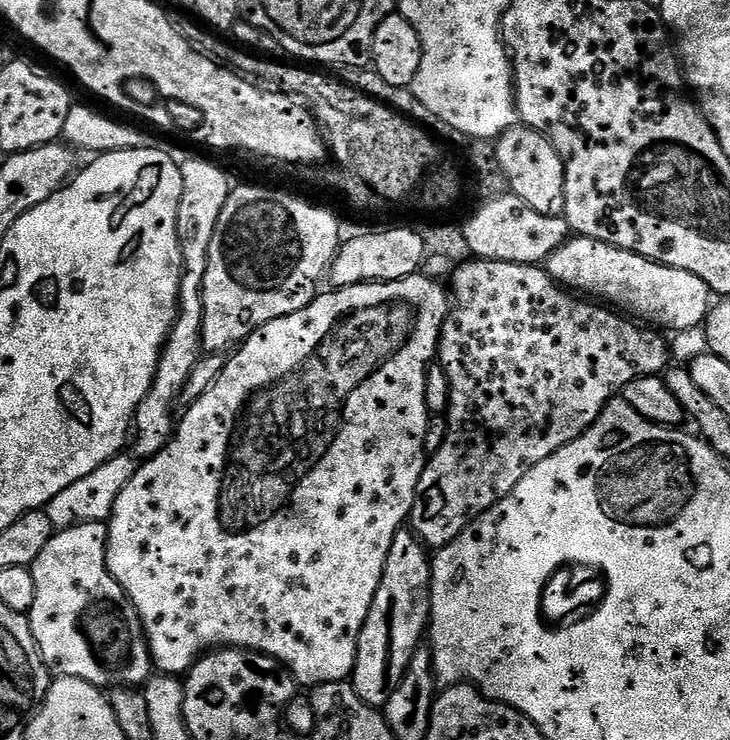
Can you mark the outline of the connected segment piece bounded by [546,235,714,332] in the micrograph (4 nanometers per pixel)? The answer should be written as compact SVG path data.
M573 235L565 240L563 246L548 256L546 271L557 284L569 290L599 298L621 309L629 308L633 317L641 316L636 318L661 329L673 328L676 332L699 329L707 320L714 300L713 293L698 274L659 264L636 252L615 248L589 236Z

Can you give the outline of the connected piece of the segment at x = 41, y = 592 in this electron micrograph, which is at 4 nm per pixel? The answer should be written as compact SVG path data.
M107 523L59 529L50 542L46 542L46 550L38 554L31 569L35 580L34 606L26 615L40 657L53 673L85 680L101 690L109 686L143 686L148 683L154 672L152 651L148 648L138 610L108 569Z

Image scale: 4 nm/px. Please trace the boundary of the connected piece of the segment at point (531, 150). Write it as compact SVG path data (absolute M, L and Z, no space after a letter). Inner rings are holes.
M517 126L506 130L495 141L496 158L500 171L504 173L507 187L522 198L528 207L538 210L538 214L563 216L566 194L564 193L565 157L556 151L543 132Z

